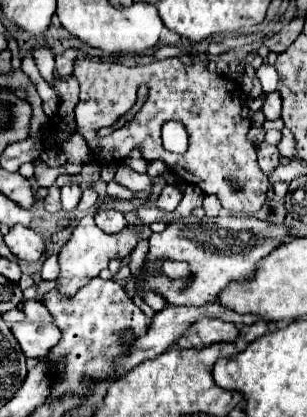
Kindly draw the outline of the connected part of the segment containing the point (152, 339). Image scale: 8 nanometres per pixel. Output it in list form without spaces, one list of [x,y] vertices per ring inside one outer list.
[[[206,303],[206,305],[200,305],[200,307],[186,307],[186,305],[176,307],[176,305],[168,305],[164,311],[160,311],[160,313],[154,315],[154,319],[152,319],[152,323],[150,323],[150,331],[146,331],[146,335],[142,335],[142,337],[136,339],[136,343],[130,347],[128,355],[126,355],[124,359],[118,359],[116,369],[114,369],[114,375],[112,375],[110,379],[120,377],[120,375],[126,375],[126,373],[128,373],[130,369],[134,369],[138,363],[142,363],[142,361],[146,361],[146,359],[154,359],[154,357],[158,357],[160,353],[164,353],[172,343],[176,343],[176,339],[178,339],[180,335],[184,335],[184,331],[186,331],[194,321],[198,321],[198,319],[202,319],[202,317],[218,317],[218,319],[222,319],[222,321],[234,323],[236,327],[254,325],[254,323],[260,319],[260,317],[256,317],[256,315],[240,315],[240,313],[228,311],[228,309],[222,307],[220,303]]]

